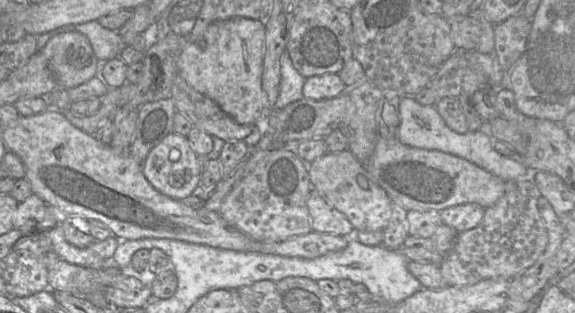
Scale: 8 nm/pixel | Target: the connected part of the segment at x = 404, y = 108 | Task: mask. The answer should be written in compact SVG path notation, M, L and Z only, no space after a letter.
M403 96L398 107L399 125L396 137L404 145L427 150L437 150L466 159L475 165L485 169L493 175L508 180L532 180L532 174L538 171L530 171L519 159L512 159L499 154L493 147L493 138L486 131L480 129L464 134L451 130L438 113L434 105L421 105L413 96Z

